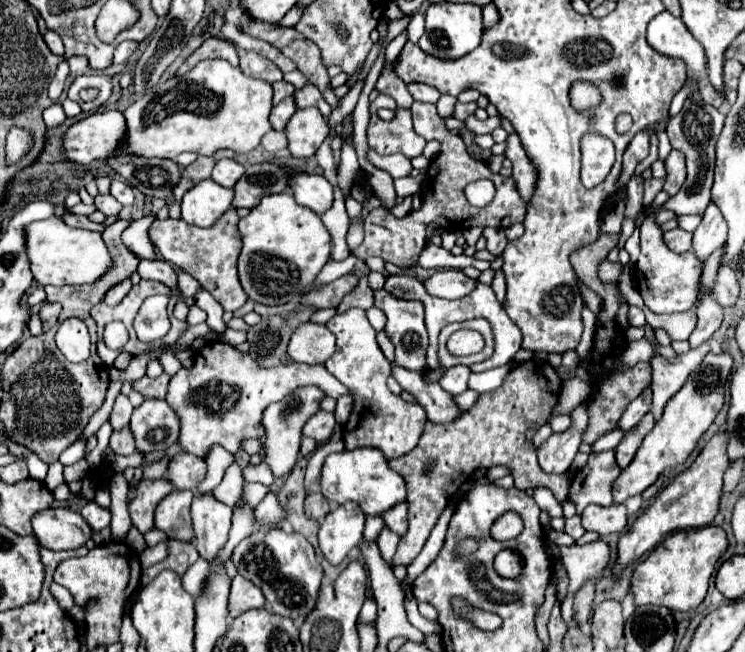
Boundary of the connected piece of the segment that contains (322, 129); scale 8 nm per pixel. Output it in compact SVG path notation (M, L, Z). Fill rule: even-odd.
M315 108L297 110L285 128L289 140L289 152L295 158L313 156L321 146L321 142L325 140L327 132L329 132L327 120Z

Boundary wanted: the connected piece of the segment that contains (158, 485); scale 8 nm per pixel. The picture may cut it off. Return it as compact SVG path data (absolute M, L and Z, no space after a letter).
M167 478L139 482L137 498L129 504L129 514L131 514L133 526L141 534L153 530L153 510L159 504L159 500L169 494L169 490L173 490L173 486Z

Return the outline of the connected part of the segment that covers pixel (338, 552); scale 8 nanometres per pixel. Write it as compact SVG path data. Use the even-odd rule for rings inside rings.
M345 502L319 524L319 548L331 564L339 564L363 538L365 512L355 502Z

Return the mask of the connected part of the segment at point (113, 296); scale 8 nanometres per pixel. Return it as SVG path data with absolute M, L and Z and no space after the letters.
M127 278L125 282L119 282L113 290L109 290L109 294L103 298L103 302L105 302L105 304L109 304L109 306L119 304L119 302L123 300L123 296L131 290L131 286L133 286L133 284L131 284L131 278Z

